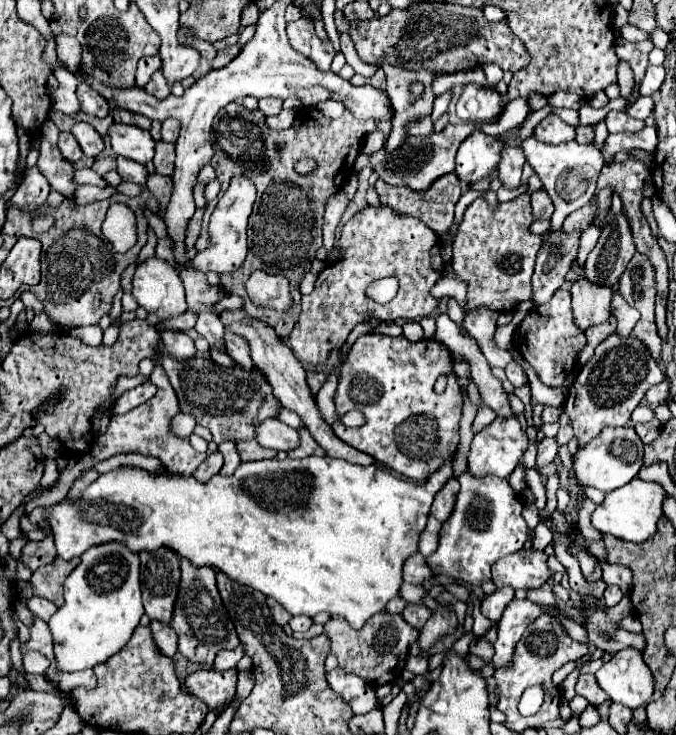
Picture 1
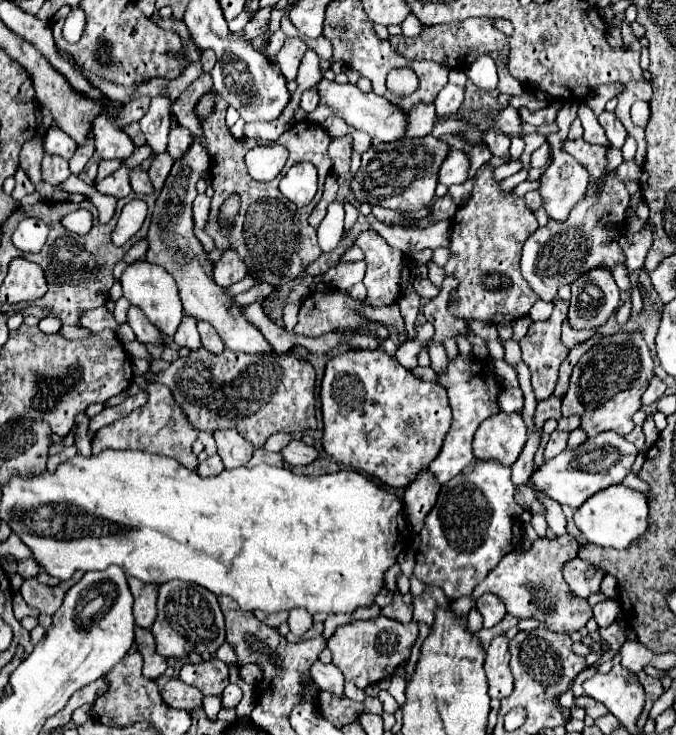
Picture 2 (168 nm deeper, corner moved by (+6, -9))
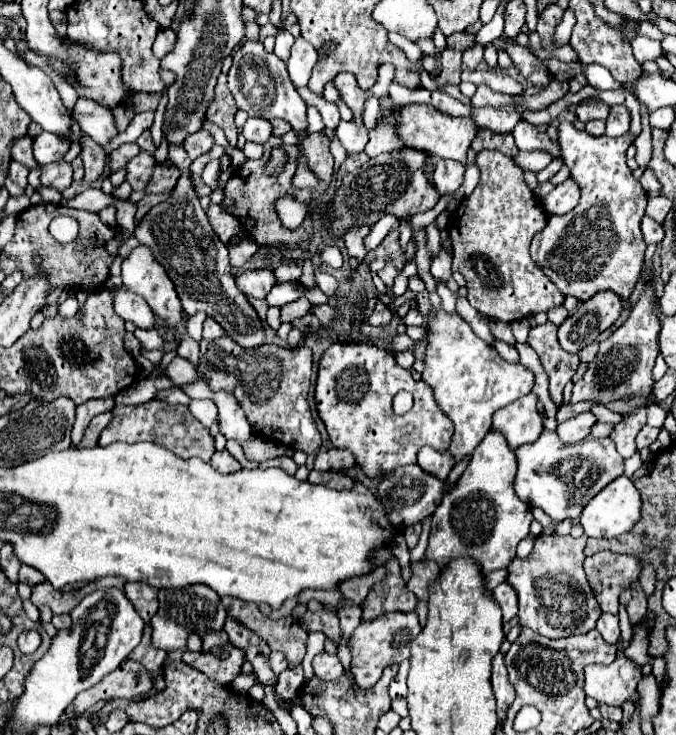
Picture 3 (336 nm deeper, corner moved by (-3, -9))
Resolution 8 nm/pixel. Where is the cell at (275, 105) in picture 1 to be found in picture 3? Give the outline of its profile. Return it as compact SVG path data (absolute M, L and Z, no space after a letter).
M246 40L246 42L238 44L238 48L234 48L232 58L234 58L234 62L232 62L232 68L228 70L228 88L230 88L240 110L248 112L250 116L260 116L260 118L284 118L292 124L294 132L306 130L306 104L300 98L300 94L296 92L296 88L288 76L286 64L276 54L266 52L262 42L248 42Z

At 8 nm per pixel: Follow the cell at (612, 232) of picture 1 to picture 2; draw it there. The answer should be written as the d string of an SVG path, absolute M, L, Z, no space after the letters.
M605 268L591 270L571 286L569 324L575 330L601 328L619 306L619 288Z

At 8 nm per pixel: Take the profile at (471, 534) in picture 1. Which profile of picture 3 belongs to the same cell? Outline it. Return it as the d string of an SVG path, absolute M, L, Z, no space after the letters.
M490 430L478 450L474 450L472 460L456 486L436 508L424 560L436 562L444 570L452 558L472 556L480 562L482 576L506 568L516 558L518 542L530 534L532 522L530 506L526 506L514 492L516 472L518 462L514 452L508 448L506 438Z

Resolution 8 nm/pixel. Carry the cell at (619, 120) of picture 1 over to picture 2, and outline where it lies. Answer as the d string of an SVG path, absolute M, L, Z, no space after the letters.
M601 112L599 114L599 124L603 126L603 130L605 130L613 148L621 148L625 144L627 130L623 128L623 124L617 120L617 116L613 112Z

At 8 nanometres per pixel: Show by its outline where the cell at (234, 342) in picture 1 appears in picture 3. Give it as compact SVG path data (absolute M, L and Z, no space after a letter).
M206 318L206 322L204 322L204 338L206 340L218 340L218 338L222 338L226 332L224 332L224 328L218 324L218 322L214 322L212 318Z

